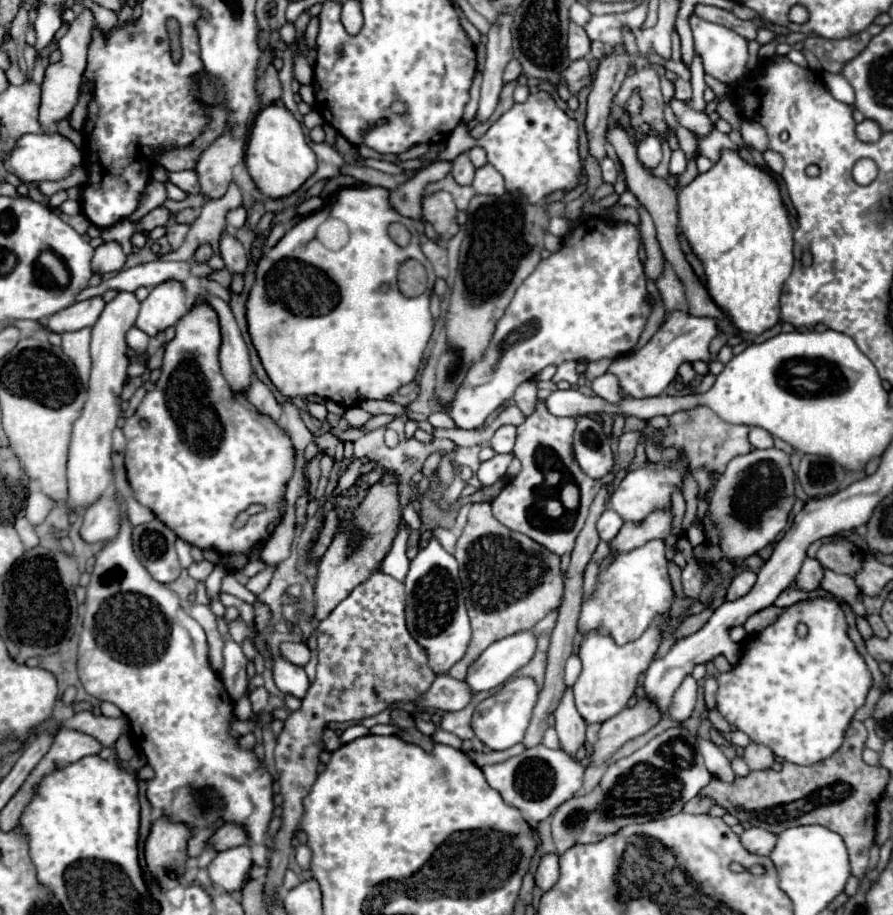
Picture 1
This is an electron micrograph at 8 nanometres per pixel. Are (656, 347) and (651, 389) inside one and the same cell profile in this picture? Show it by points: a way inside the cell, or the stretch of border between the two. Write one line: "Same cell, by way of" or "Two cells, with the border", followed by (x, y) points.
Same cell, by way of (646, 368)

